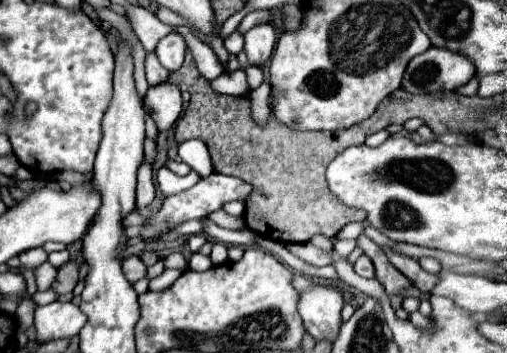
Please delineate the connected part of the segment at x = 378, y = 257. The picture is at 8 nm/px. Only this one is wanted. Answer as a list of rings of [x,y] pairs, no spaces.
[[[360,235],[358,247],[372,259],[374,269],[376,269],[376,279],[384,285],[388,295],[400,295],[400,297],[422,297],[424,295],[388,261],[382,247],[376,245],[372,239],[368,239],[366,235]]]

